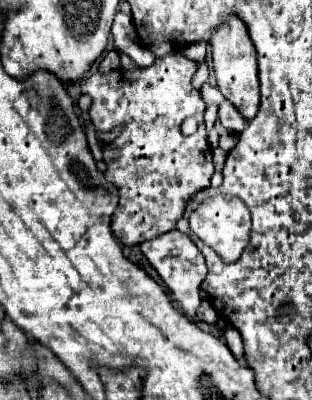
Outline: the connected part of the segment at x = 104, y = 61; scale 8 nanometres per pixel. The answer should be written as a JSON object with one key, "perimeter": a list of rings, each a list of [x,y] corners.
{"perimeter":[[[108,51],[102,59],[100,59],[100,65],[98,65],[98,69],[100,71],[112,71],[112,69],[116,69],[120,65],[120,59],[118,59],[118,51]]]}

